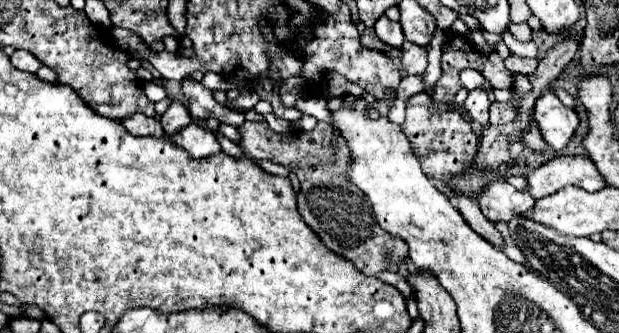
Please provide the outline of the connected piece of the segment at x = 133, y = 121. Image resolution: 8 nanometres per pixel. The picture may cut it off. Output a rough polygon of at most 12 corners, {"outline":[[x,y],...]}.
{"outline":[[145,114],[125,118],[123,126],[133,136],[163,138],[157,118]]}

